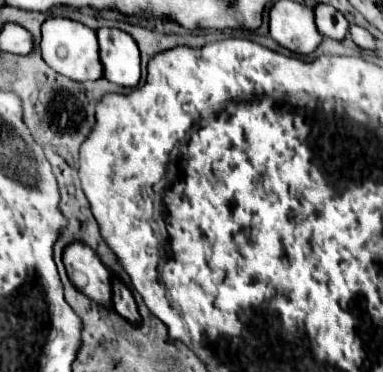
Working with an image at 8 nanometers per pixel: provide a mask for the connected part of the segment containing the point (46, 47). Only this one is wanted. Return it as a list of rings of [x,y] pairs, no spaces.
[[[47,19],[41,29],[41,53],[45,63],[57,73],[75,81],[97,81],[103,77],[103,65],[99,59],[99,43],[93,29],[71,19]]]

